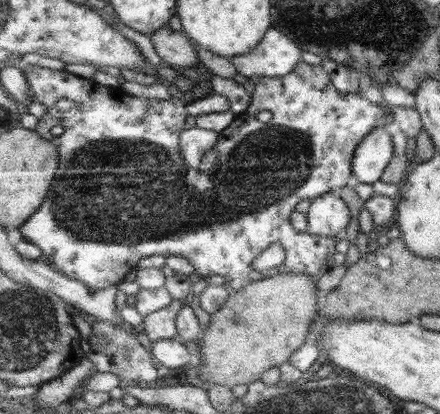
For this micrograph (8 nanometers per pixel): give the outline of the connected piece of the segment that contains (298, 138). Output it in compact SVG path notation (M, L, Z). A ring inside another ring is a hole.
M300 61L291 74L274 78L259 77L255 93L252 94L250 109L236 116L236 119L229 124L229 127L220 133L219 141L214 145L212 150L206 153L202 169L193 171L184 159L184 153L181 152L180 137L183 135L183 131L186 130L185 123L187 121L185 119L189 115L187 107L181 99L171 97L169 100L159 101L131 97L120 89L100 85L92 79L83 79L81 76L74 75L67 70L53 70L49 67L40 67L26 63L22 63L21 67L23 74L27 77L26 79L34 101L43 104L46 108L46 113L38 120L34 131L41 137L57 144L60 151L60 167L56 172L56 179L53 181L52 187L49 189L48 195L53 197L53 199L45 201L39 207L39 211L35 215L31 215L31 218L27 219L27 223L18 229L22 237L31 240L31 242L36 243L40 247L47 261L54 263L61 273L73 279L81 280L83 283L97 289L123 282L125 276L131 270L137 269L137 265L139 265L139 261L143 257L151 257L151 254L161 254L167 258L176 254L179 257L189 259L193 263L193 267L195 267L194 276L196 278L208 278L211 275L220 275L226 280L226 285L232 292L238 291L251 282L271 277L271 275L263 275L261 270L257 270L253 266L253 263L273 243L281 243L286 249L287 257L285 262L278 267L279 273L301 272L311 276L313 280L319 279L330 268L327 265L329 255L337 253L335 251L337 239L297 231L297 228L292 224L292 212L297 209L297 206L303 200L312 200L331 190L335 191L340 187L352 184L355 180L353 163L357 147L377 127L381 127L391 120L389 108L383 105L383 103L371 103L369 99L362 97L362 93L340 93L333 86L331 77L320 65L309 65L305 61ZM61 99L72 101L77 107L59 107ZM261 111L273 113L273 119L266 123L259 121L257 119L257 112L261 113Z

